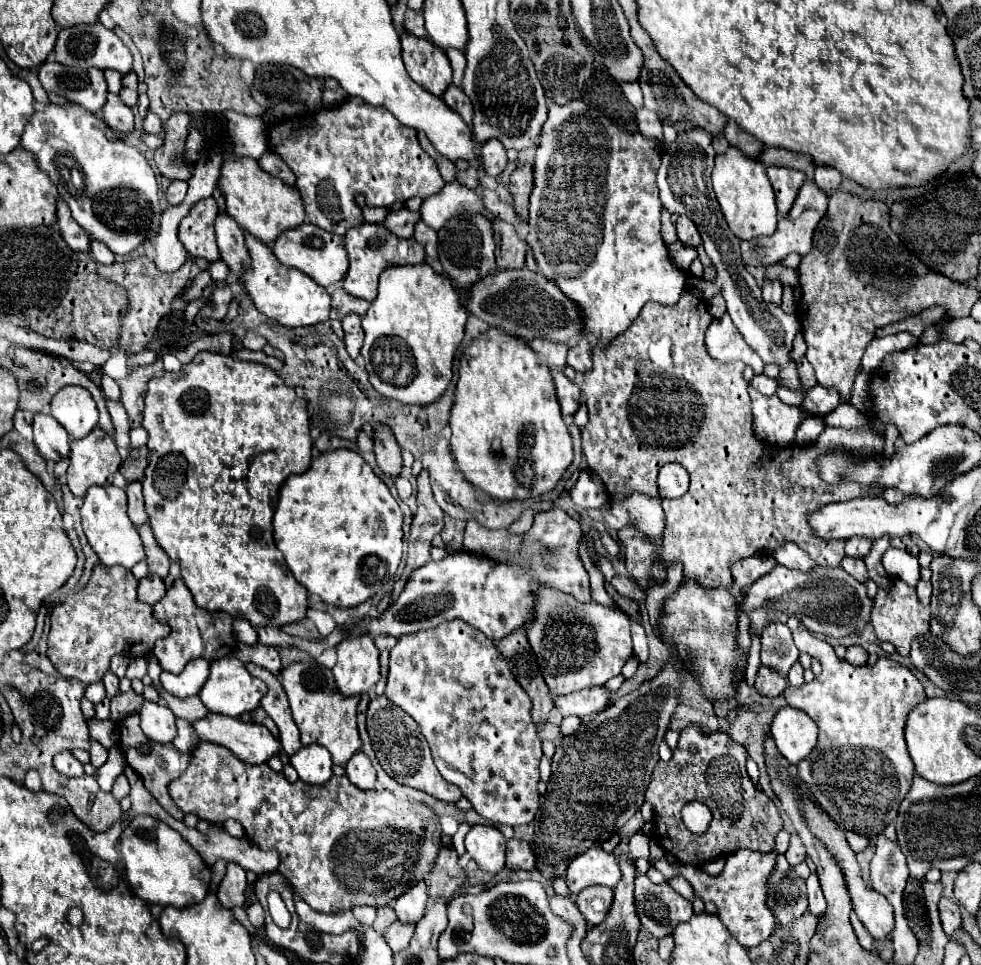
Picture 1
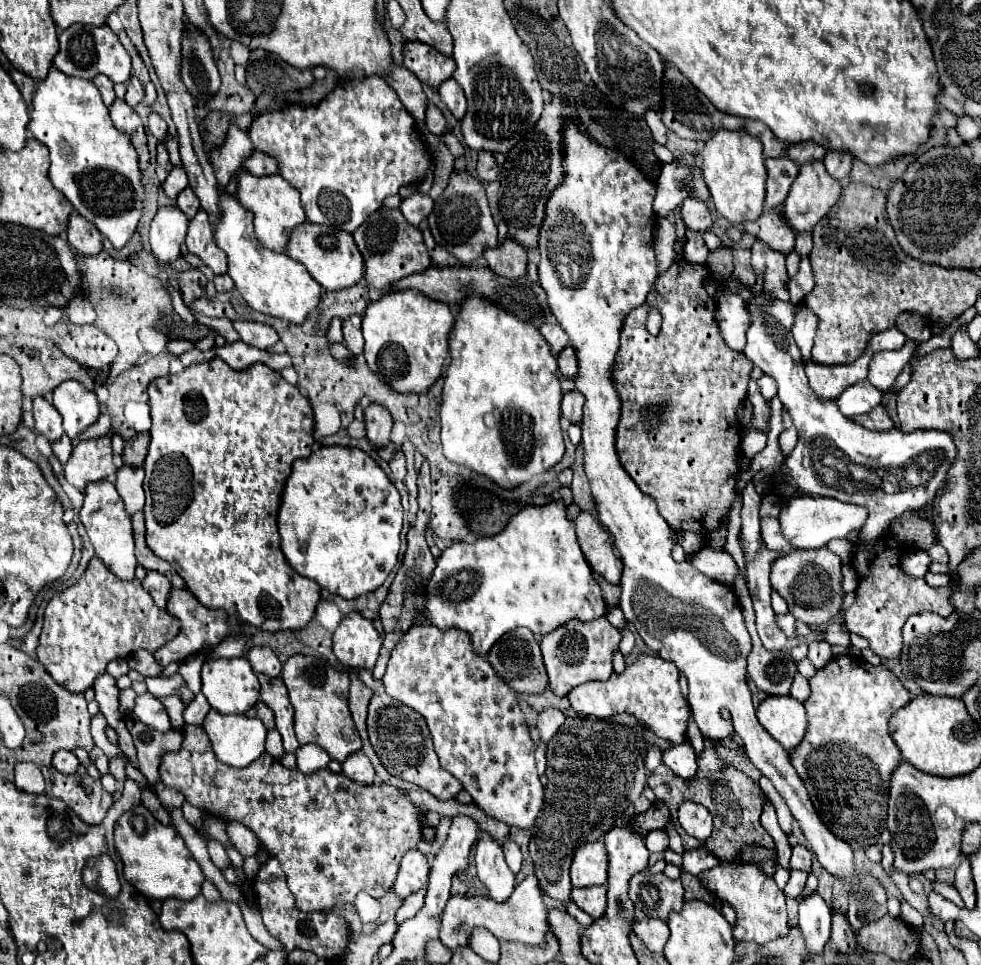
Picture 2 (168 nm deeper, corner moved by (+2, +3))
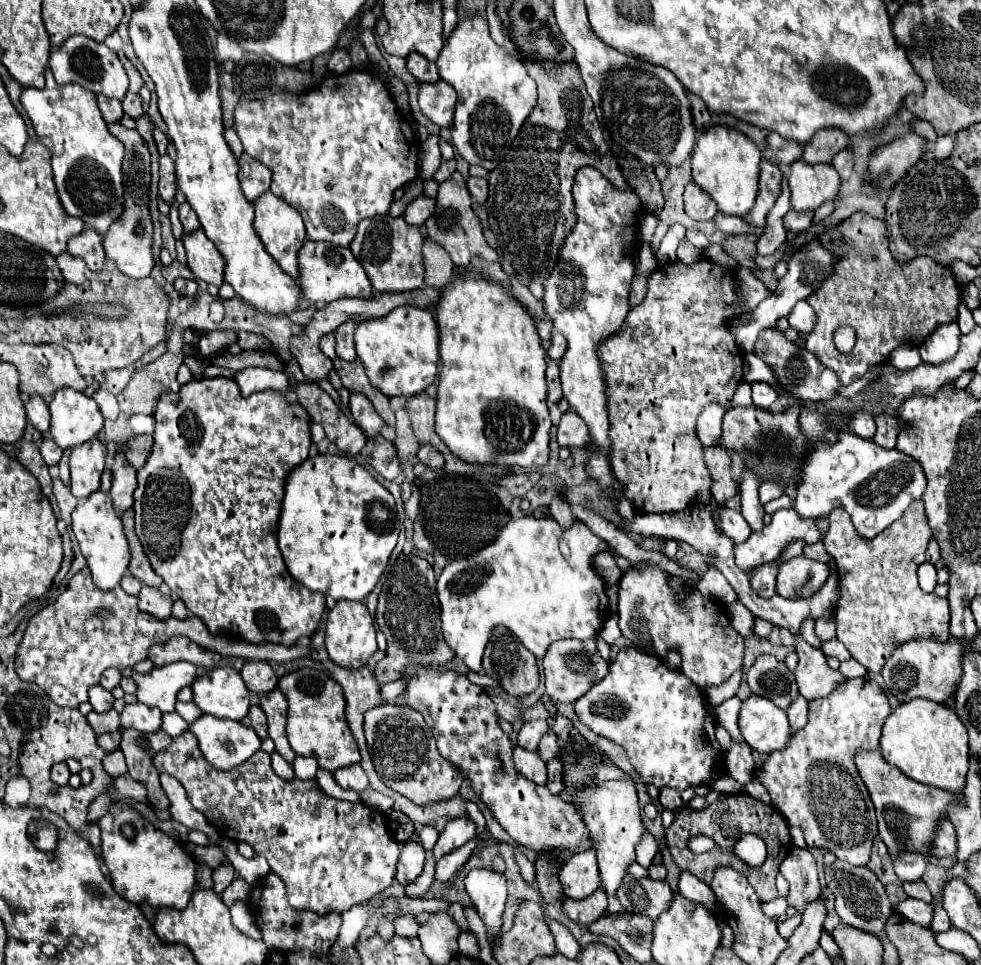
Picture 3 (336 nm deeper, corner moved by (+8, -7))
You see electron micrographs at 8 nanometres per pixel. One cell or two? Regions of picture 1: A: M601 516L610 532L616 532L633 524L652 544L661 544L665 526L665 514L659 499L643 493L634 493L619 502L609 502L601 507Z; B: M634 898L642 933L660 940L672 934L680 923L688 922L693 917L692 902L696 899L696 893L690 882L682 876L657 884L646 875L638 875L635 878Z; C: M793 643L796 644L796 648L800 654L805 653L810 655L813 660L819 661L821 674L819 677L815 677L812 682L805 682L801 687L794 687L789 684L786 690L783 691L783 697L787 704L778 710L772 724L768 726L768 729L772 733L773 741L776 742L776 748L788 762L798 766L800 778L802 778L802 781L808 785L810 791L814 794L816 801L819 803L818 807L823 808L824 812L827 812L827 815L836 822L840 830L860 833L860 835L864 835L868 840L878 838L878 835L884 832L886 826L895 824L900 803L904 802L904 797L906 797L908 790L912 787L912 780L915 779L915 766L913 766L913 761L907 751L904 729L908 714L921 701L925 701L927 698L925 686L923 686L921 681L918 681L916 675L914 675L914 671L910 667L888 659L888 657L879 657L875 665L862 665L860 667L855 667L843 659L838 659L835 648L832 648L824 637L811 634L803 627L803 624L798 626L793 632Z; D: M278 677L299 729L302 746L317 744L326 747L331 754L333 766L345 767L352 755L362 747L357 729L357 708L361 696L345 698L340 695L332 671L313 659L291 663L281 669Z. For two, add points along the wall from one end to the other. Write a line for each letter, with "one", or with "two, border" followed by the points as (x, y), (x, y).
A: one
B: two, border (665, 881), (678, 893), (691, 902)
C: two, border (787, 704), (803, 710), (818, 730), (815, 746), (798, 765)
D: one

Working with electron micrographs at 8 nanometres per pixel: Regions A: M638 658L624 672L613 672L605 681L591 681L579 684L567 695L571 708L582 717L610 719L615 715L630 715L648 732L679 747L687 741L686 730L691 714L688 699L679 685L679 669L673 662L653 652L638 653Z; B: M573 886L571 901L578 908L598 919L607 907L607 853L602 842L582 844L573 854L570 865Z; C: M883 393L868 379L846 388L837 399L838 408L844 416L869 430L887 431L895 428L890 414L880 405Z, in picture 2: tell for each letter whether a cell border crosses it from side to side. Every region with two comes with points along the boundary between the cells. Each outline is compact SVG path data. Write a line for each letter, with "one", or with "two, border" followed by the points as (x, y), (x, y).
A: one
B: two, border (604, 883), (586, 887), (573, 887)
C: two, border (879, 405), (876, 405), (866, 413), (850, 417)

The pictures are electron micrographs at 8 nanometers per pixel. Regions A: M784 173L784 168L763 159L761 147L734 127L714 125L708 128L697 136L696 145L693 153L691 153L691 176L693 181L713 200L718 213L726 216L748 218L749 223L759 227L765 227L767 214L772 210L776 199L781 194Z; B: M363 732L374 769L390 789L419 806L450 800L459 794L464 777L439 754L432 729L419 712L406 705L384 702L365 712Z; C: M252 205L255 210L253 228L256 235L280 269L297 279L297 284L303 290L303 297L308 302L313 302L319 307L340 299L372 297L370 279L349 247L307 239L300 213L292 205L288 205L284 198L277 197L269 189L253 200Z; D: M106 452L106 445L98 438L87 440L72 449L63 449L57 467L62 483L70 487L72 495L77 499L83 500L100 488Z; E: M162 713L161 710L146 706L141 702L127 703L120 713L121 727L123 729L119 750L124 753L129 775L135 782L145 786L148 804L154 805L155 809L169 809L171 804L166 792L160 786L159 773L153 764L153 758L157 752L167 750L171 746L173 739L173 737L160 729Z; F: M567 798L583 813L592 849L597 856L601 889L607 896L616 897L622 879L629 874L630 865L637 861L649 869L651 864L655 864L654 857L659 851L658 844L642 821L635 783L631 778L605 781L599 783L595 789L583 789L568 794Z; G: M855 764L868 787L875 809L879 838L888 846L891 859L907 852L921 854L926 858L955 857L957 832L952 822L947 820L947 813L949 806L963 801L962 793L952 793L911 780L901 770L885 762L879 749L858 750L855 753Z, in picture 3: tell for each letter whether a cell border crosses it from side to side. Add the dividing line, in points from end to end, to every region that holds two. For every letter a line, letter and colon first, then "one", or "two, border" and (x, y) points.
A: two, border (762, 158), (759, 162), (757, 193), (754, 203), (748, 211), (748, 217)
B: one
C: two, border (306, 238), (296, 255), (297, 278)
D: two, border (71, 449), (68, 459), (70, 486)
E: two, border (123, 728), (138, 729), (144, 733), (151, 733), (160, 729)
F: two, border (647, 831), (636, 844), (635, 858), (637, 860)
G: two, border (946, 819), (943, 819), (937, 825), (930, 848), (932, 855)

